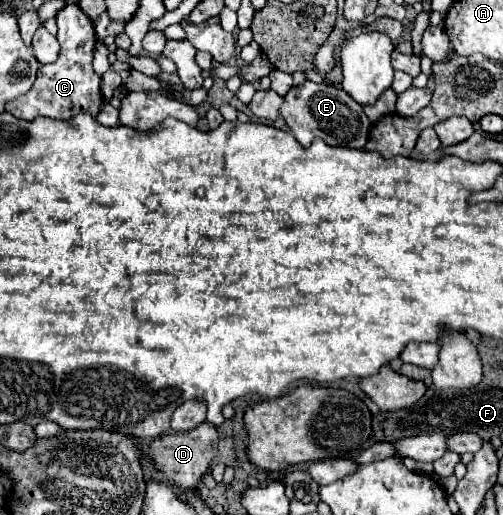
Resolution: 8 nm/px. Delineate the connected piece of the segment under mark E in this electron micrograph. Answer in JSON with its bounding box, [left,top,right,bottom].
[281,82,371,148]

